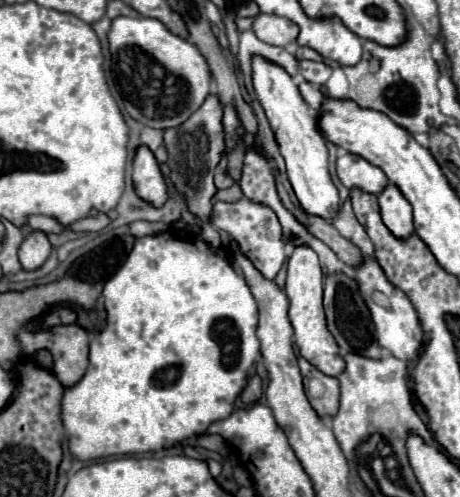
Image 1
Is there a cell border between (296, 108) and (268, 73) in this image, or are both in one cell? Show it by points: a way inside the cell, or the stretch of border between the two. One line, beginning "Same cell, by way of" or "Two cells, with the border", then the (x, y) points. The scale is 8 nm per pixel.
Same cell, by way of (286, 87)

